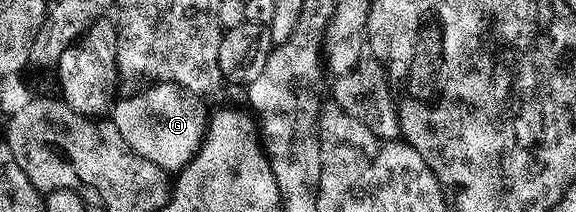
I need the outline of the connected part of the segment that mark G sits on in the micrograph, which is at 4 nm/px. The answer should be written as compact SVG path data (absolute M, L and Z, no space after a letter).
M174 83L152 84L149 88L137 95L127 99L120 98L112 108L111 121L119 130L130 149L139 154L152 164L159 165L167 173L177 173L187 166L192 159L197 156L204 144L208 132L209 109L206 109L206 103L200 96L181 86L175 86Z

